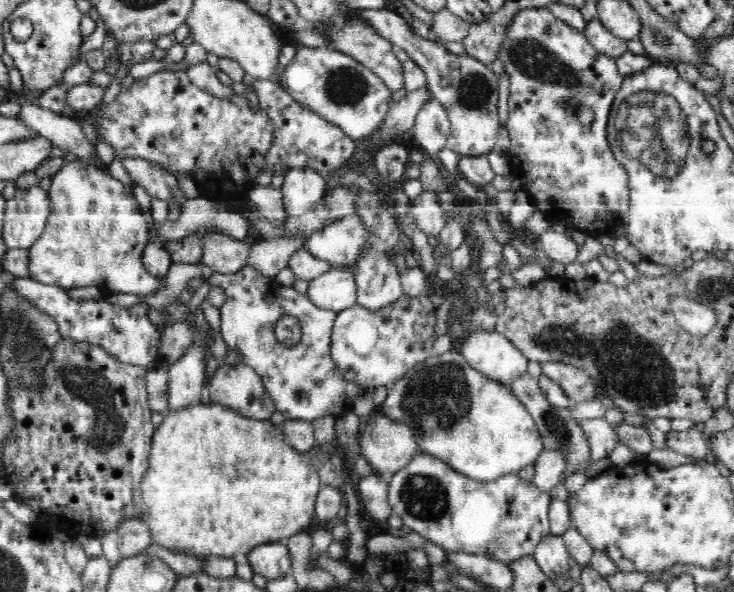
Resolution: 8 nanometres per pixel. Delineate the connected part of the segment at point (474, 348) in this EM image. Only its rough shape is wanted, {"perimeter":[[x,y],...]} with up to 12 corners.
{"perimeter":[[494,331],[470,332],[461,354],[503,385],[527,372],[526,356]]}

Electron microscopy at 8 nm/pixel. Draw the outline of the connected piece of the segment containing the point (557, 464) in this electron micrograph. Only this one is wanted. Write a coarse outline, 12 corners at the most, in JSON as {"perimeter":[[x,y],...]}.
{"perimeter":[[542,450],[534,462],[534,485],[550,492],[566,474],[566,457]]}

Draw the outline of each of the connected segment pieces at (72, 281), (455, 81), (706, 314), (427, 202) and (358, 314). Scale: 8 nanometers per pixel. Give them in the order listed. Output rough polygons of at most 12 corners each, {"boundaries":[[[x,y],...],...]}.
{"boundaries":[[[77,159],[52,176],[32,280],[148,296],[150,220]],[[352,10],[426,73],[451,124],[445,148],[496,144],[498,78],[490,64],[414,33],[408,16]],[[672,297],[678,324],[694,337],[716,326],[708,304],[688,297]],[[423,191],[411,201],[418,229],[439,236],[449,214],[437,195]],[[437,301],[337,313],[330,353],[364,391],[432,356]]]}

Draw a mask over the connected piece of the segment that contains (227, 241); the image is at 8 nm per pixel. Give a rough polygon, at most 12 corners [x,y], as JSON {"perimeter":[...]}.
{"perimeter":[[204,236],[200,266],[232,274],[248,265],[251,240]]}

